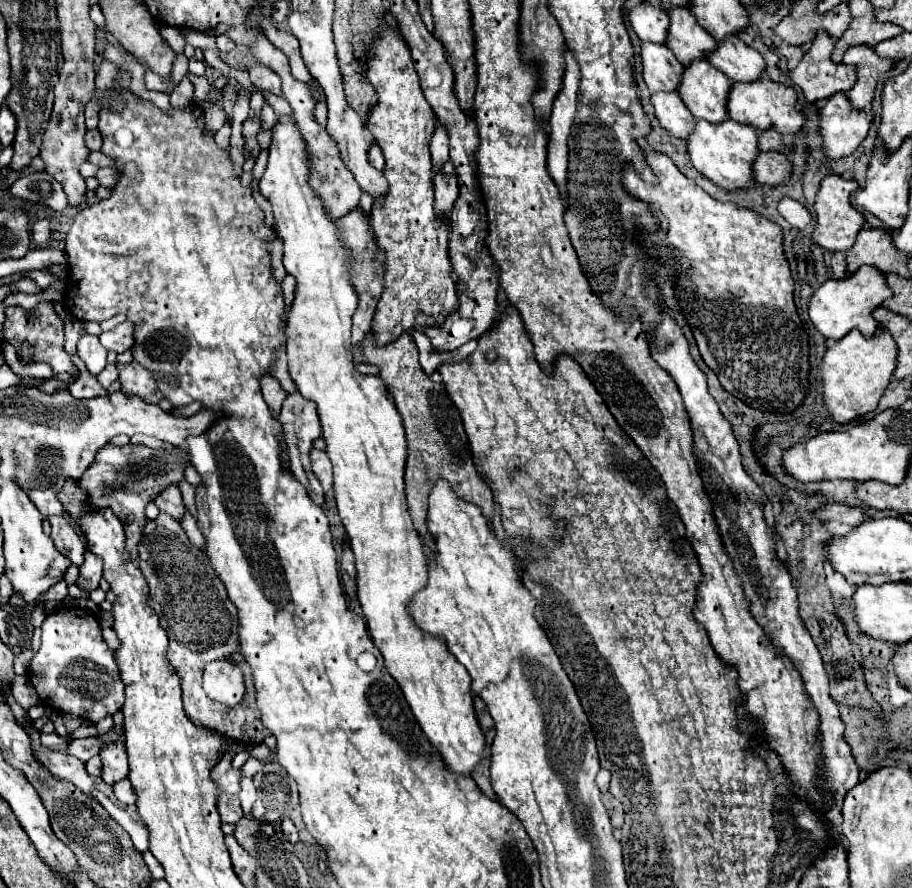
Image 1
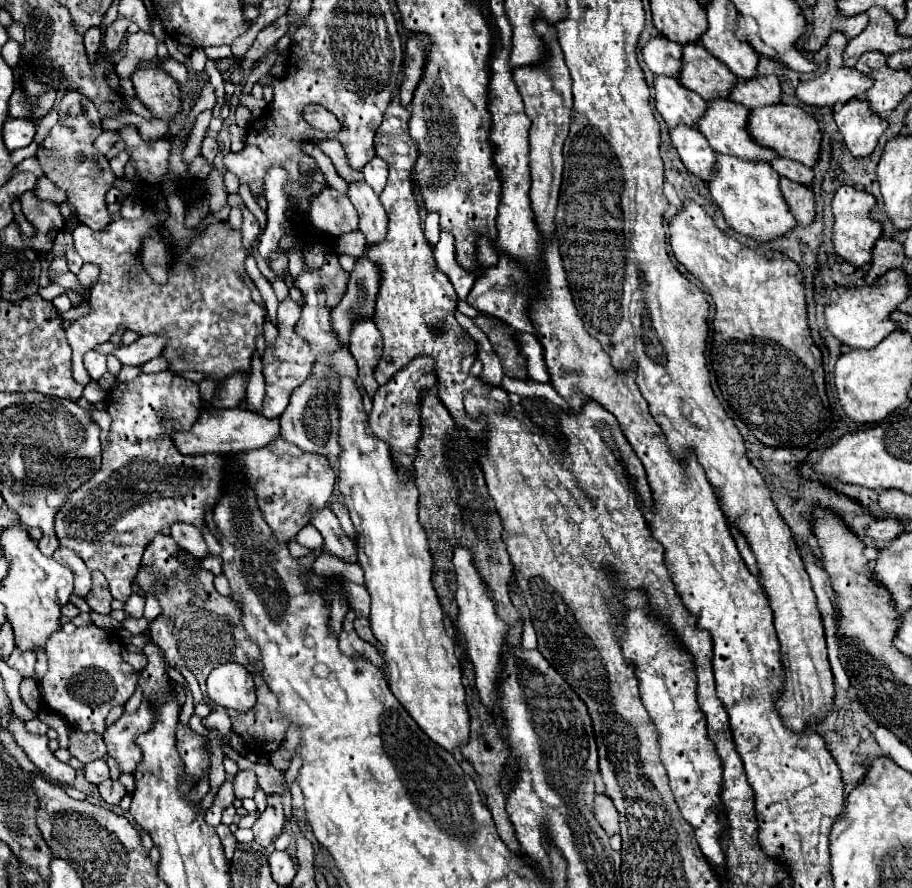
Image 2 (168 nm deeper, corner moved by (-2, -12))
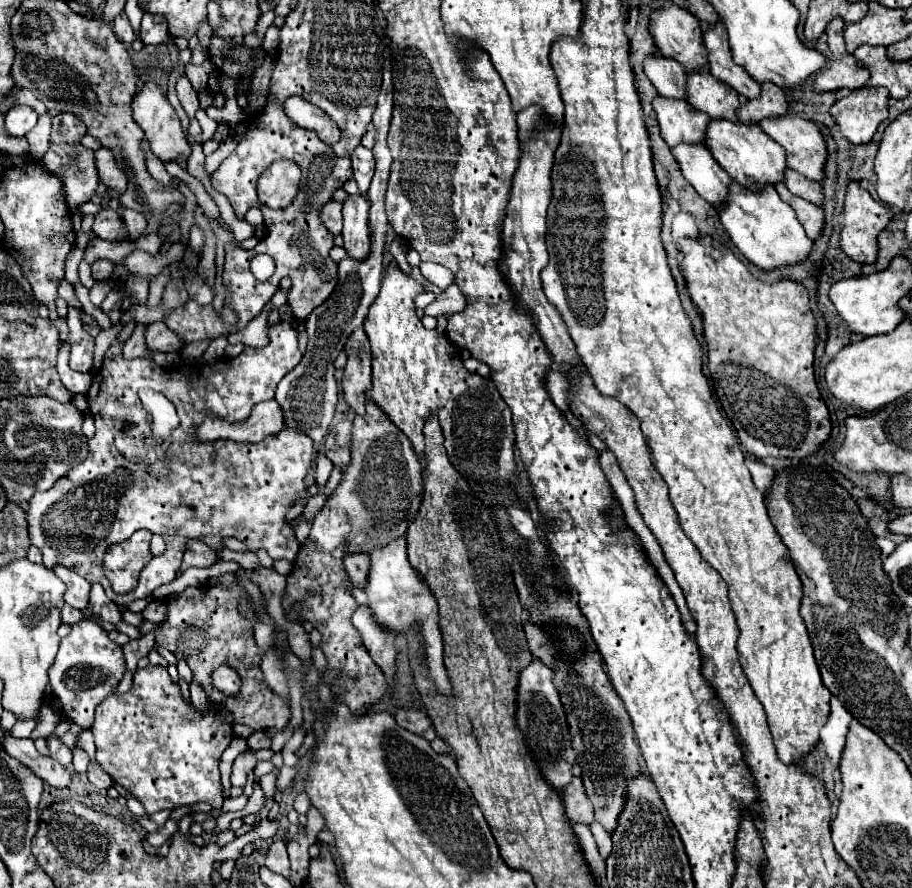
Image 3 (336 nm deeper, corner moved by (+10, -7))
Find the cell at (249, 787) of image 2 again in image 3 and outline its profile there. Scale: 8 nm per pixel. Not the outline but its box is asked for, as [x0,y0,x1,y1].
[231,751,257,787]

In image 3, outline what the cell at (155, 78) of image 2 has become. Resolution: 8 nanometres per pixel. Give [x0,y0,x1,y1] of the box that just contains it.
[133,81,191,161]

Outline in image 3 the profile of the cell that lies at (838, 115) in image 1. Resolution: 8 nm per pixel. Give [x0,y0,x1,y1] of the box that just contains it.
[831,87,887,143]

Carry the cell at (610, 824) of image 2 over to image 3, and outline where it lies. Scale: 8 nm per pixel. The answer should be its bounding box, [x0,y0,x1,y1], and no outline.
[563,777,595,825]

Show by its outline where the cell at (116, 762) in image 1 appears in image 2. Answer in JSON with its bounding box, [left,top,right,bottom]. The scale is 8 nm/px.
[99,780,127,804]

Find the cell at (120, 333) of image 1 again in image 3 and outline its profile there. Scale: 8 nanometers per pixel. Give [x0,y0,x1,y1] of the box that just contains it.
[145,323,183,353]

